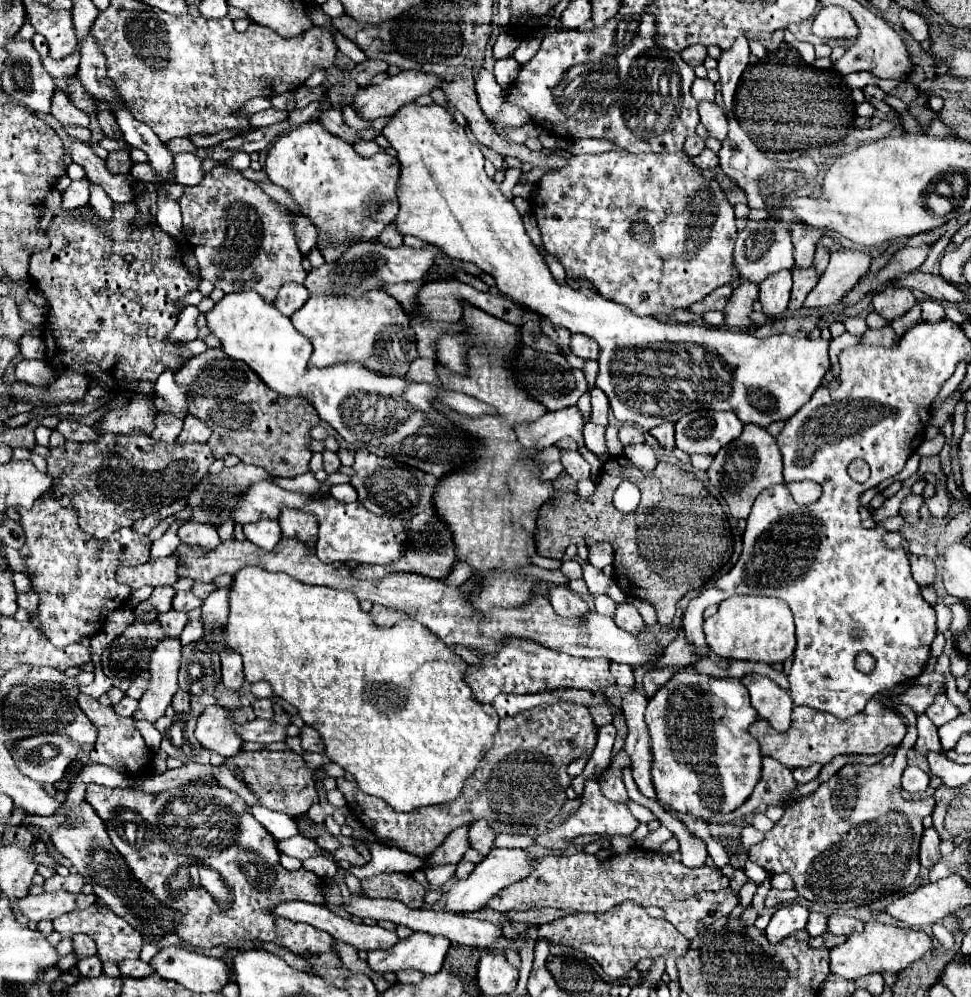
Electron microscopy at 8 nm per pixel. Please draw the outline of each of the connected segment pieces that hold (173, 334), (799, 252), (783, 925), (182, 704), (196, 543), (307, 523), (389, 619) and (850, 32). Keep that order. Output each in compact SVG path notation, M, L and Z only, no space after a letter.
M186 307L178 317L178 325L170 331L168 341L176 343L176 341L184 341L184 339L196 339L198 337L198 327L196 327L198 315L200 315L198 307Z
M792 225L792 243L794 243L794 267L806 269L812 265L814 251L818 239L824 235L822 229L814 229L810 225Z
M788 903L776 909L772 915L768 927L766 927L766 939L770 943L780 943L782 939L794 935L796 931L802 931L808 921L808 909L798 905L798 903Z
M178 689L178 693L172 699L172 707L180 715L190 715L192 713L192 709L190 709L190 695L186 691L180 691Z
M186 521L184 525L180 525L178 537L188 547L212 549L212 547L218 547L218 543L220 543L216 527L204 525L204 523L194 523L194 521Z
M284 509L280 515L280 529L284 539L296 539L304 543L304 547L314 553L316 549L316 535L318 535L318 523L316 517L304 511L292 511Z
M374 605L372 611L370 611L370 617L374 619L374 625L380 625L380 627L390 627L390 625L406 619L404 613L386 609L386 607L382 607L382 605Z
M828 5L822 7L822 11L816 15L812 33L820 39L856 39L858 27L846 9Z

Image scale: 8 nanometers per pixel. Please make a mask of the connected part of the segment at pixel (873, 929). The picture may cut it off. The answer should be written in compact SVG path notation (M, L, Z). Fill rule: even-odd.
M866 923L862 933L848 935L846 941L830 951L830 969L832 973L856 981L858 977L870 975L870 973L900 973L906 969L912 961L922 957L932 947L932 937L924 931L914 929L900 929L892 925L882 923Z

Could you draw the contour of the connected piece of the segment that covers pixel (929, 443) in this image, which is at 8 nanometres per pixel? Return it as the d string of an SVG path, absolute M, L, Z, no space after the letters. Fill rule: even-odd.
M936 435L934 439L924 440L915 453L920 457L934 457L934 455L940 453L940 449L944 447L944 443L946 443L944 435Z

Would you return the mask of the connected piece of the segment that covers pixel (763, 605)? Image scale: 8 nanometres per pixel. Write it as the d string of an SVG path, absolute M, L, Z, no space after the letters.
M736 595L720 603L718 611L704 621L704 635L710 651L724 659L756 661L756 663L784 663L794 655L794 619L790 607L774 597Z

